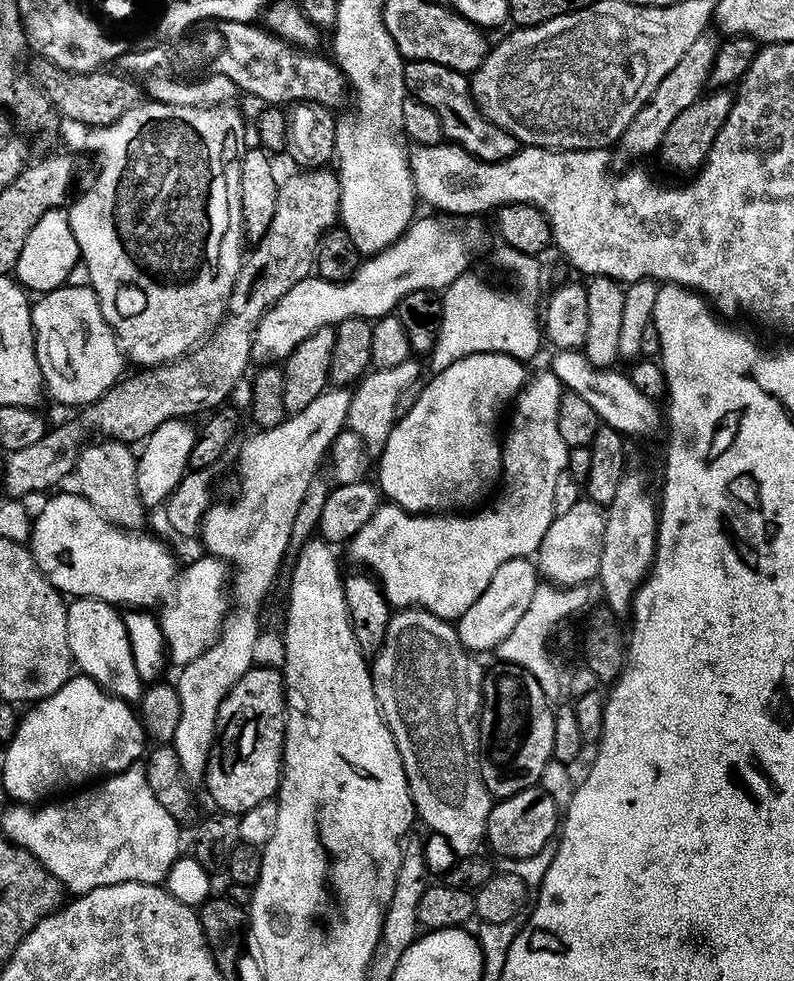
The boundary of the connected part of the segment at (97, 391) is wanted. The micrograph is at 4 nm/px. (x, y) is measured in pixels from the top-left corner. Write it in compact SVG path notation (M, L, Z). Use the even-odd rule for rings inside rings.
M65 286L43 293L31 305L36 357L47 395L60 404L85 406L104 396L125 375L126 357L116 333L94 303L91 287Z

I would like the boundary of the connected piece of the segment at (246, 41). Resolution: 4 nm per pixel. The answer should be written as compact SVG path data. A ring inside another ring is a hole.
M220 20L215 27L224 39L224 48L211 62L211 71L215 74L228 76L237 84L241 93L248 93L268 106L288 106L293 103L321 104L333 110L339 110L344 104L344 99L349 99L350 88L346 77L339 64L328 60L324 56L312 56L311 51L301 50L289 44L287 40L280 39L275 33L263 27L256 27L255 23L239 20Z

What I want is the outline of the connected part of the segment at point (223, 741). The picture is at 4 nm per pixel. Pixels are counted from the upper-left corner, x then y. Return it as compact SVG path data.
M254 666L226 694L218 710L216 738L206 762L203 787L224 814L243 814L259 803L273 799L280 791L280 769L284 766L284 678L272 668Z

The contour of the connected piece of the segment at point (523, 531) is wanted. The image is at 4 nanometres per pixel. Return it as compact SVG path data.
M551 370L535 376L536 373L516 395L511 409L512 425L509 426L508 433L505 431L502 436L502 487L499 489L500 497L493 504L485 503L471 514L413 514L396 504L384 502L347 541L348 556L354 563L361 564L359 567L373 577L384 576L383 594L393 609L425 608L438 618L455 622L462 614L466 614L466 610L470 610L470 606L474 606L474 602L478 602L478 594L490 586L490 578L494 578L494 573L498 571L498 566L502 566L502 562L510 562L510 558L531 557L540 548L542 538L546 538L546 530L550 530L550 522L558 508L556 487L568 464L570 449L558 430L561 382Z

